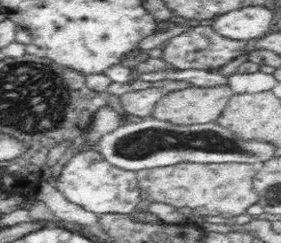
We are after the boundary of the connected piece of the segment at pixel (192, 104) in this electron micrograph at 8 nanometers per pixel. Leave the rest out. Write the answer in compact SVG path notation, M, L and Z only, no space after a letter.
M227 83L165 92L154 106L151 117L178 125L202 125L222 115L228 100L236 91Z

